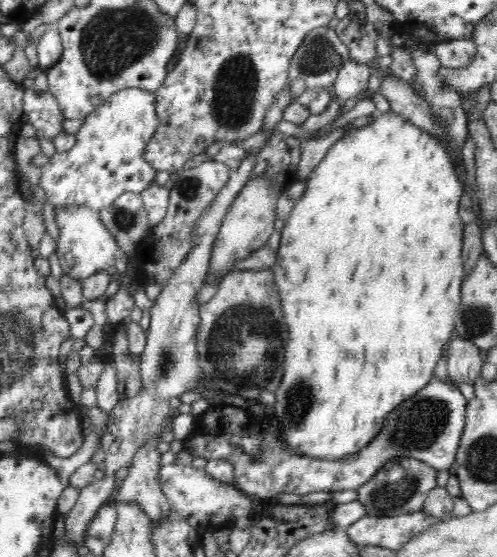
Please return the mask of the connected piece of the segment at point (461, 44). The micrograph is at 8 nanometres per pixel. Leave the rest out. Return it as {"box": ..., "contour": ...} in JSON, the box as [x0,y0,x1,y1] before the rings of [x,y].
{"box":[433,37,477,69],"contour":[[[471,37],[459,38],[439,42],[433,47],[433,52],[439,56],[441,67],[463,69],[473,61],[477,46]]]}

